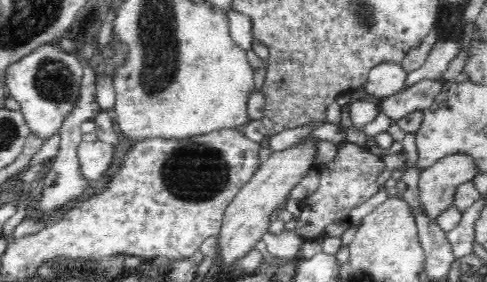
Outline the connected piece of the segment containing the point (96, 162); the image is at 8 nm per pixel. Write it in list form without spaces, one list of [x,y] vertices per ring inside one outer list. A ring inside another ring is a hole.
[[[94,139],[94,141],[80,140],[76,144],[77,175],[79,179],[98,180],[108,169],[112,161],[112,145]]]

